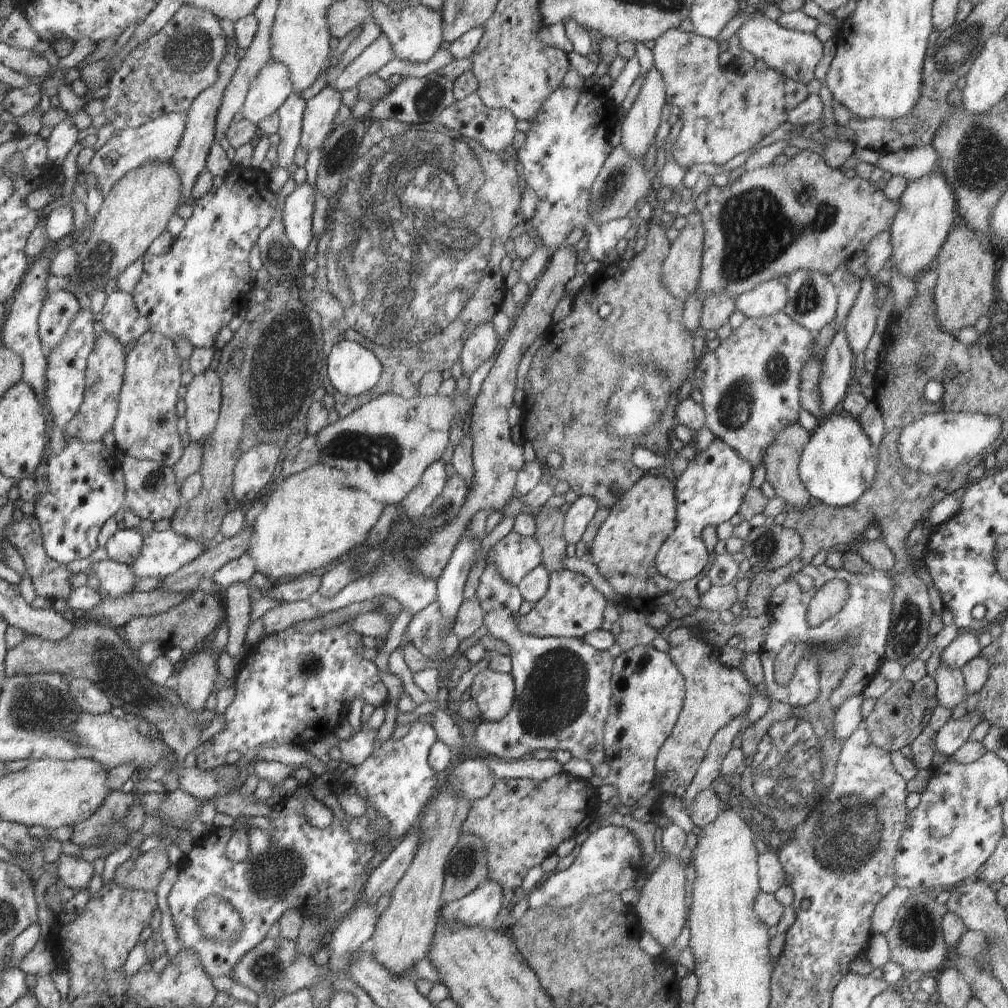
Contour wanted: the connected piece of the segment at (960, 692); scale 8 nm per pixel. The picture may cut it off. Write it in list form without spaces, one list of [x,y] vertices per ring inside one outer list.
[[[942,662],[935,673],[937,703],[952,712],[969,694],[960,669],[947,668]]]

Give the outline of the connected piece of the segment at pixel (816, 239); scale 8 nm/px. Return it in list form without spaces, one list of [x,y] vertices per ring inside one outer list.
[[[802,149],[802,151],[793,158],[790,157],[788,162],[784,166],[775,165],[774,163],[764,166],[762,168],[756,168],[751,172],[744,172],[740,177],[732,183],[728,183],[726,186],[719,187],[715,184],[710,184],[710,188],[706,192],[702,192],[695,199],[694,210],[700,213],[702,218],[702,226],[704,226],[704,246],[702,248],[702,272],[700,272],[700,278],[698,278],[697,292],[694,297],[689,297],[689,300],[685,301],[683,309],[682,323],[684,327],[692,334],[699,334],[701,332],[701,307],[703,299],[712,293],[728,293],[732,297],[737,298],[744,292],[752,291],[758,287],[758,284],[766,282],[770,279],[777,279],[779,275],[792,274],[792,272],[798,272],[798,270],[812,270],[812,272],[822,272],[826,276],[830,276],[840,264],[846,263],[848,260],[860,252],[860,250],[866,250],[866,246],[870,244],[877,234],[880,232],[888,232],[892,226],[894,217],[900,208],[900,200],[896,202],[888,200],[884,196],[883,190],[876,187],[874,182],[870,180],[864,180],[860,176],[854,176],[849,178],[838,168],[830,168],[830,165],[826,164],[826,160],[821,155],[816,154],[808,149]]]

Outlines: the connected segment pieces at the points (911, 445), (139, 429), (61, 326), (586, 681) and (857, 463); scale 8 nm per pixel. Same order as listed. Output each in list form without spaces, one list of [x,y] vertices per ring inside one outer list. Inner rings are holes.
[[[944,411],[929,413],[905,426],[897,441],[897,452],[900,461],[918,473],[950,473],[989,448],[1000,438],[1002,430],[1003,425],[997,415]]]
[[[147,331],[128,352],[112,432],[117,448],[124,456],[157,461],[172,468],[183,454],[177,431],[179,417],[176,410],[182,361],[176,353],[175,345],[160,334]]]
[[[56,289],[47,294],[38,319],[38,334],[46,357],[62,342],[62,336],[66,336],[80,312],[79,301],[72,293]]]
[[[487,564],[482,572],[480,584],[476,592],[478,602],[484,612],[484,624],[490,635],[496,640],[502,640],[510,648],[511,675],[515,682],[514,704],[510,712],[501,721],[481,723],[475,728],[474,746],[479,746],[488,752],[491,758],[512,761],[534,750],[564,750],[570,752],[573,759],[588,762],[594,769],[597,764],[606,762],[603,746],[603,732],[606,718],[611,706],[611,673],[613,672],[614,659],[608,651],[598,651],[580,638],[563,637],[538,637],[524,634],[518,628],[520,605],[524,600],[520,591],[496,574],[496,568]]]
[[[834,412],[820,421],[811,432],[810,442],[799,465],[799,476],[812,500],[830,508],[843,508],[855,504],[875,484],[878,450],[871,446],[858,419],[842,418]]]

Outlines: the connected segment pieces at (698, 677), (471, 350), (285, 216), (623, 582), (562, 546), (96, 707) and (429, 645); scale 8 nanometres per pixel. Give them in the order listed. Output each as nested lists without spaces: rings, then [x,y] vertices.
[[[680,626],[666,639],[670,643],[669,658],[685,681],[685,702],[676,725],[658,751],[655,762],[654,785],[660,786],[664,797],[672,798],[676,796],[682,798],[686,794],[687,787],[694,780],[697,770],[706,756],[712,738],[720,728],[725,728],[732,720],[735,720],[736,716],[747,713],[750,705],[753,687],[747,682],[743,670],[730,669],[720,665],[717,661],[717,650],[712,645],[700,641],[700,637],[698,628]]]
[[[492,322],[478,324],[473,334],[466,340],[461,353],[463,373],[471,376],[480,364],[500,350],[500,346],[501,342],[498,341],[498,334]]]
[[[307,182],[288,194],[283,205],[282,222],[292,246],[305,253],[313,242],[314,188]]]
[[[650,474],[643,475],[632,487],[622,494],[619,500],[610,508],[608,518],[600,526],[598,534],[592,542],[590,548],[590,561],[598,568],[598,572],[602,578],[605,578],[612,589],[628,600],[644,600],[652,609],[663,608],[671,617],[671,619],[680,620],[686,616],[693,615],[701,604],[701,596],[697,591],[698,583],[708,577],[708,570],[714,565],[714,560],[717,558],[715,546],[718,544],[717,528],[704,528],[702,540],[707,552],[709,553],[709,564],[704,568],[704,571],[695,578],[682,583],[676,583],[674,580],[666,579],[658,573],[655,566],[655,557],[662,544],[668,539],[668,536],[675,528],[675,486],[674,478],[670,474],[666,476],[651,476]]]
[[[542,506],[540,512],[536,511],[534,520],[536,532],[534,538],[542,549],[543,565],[550,573],[558,573],[565,570],[565,559],[568,544],[564,539],[564,518],[560,511],[554,508]]]
[[[68,678],[68,692],[70,696],[74,696],[74,702],[87,713],[90,714],[108,714],[112,708],[108,696],[105,696],[104,691],[91,680],[87,678]]]
[[[434,600],[424,610],[414,614],[409,624],[412,626],[406,626],[404,639],[418,649],[427,661],[432,660],[438,665],[446,658],[450,658],[460,646],[460,640],[454,632],[446,634],[444,640],[440,640],[444,620],[440,614],[438,600]]]

